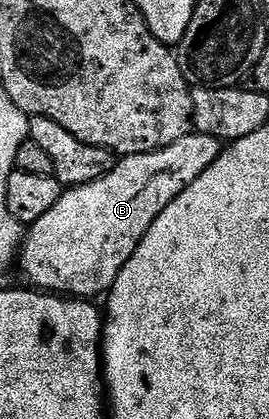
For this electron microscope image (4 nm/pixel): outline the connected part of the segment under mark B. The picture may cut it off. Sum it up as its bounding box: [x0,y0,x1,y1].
[18,133,222,299]

